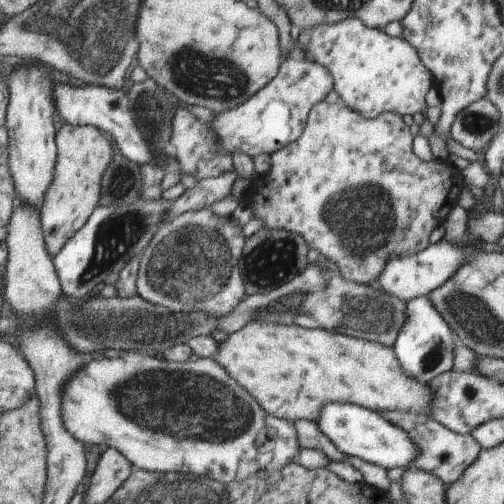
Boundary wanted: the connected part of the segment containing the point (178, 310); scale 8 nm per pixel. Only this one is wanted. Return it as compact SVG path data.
M209 208L184 213L176 220L165 223L140 259L138 296L175 314L203 312L217 320L227 316L247 297L245 282L238 267L248 239L243 235L242 227L233 216L219 216Z

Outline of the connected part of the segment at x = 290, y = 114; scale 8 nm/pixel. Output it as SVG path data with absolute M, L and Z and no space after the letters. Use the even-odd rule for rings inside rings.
M301 51L296 52L285 59L278 77L258 94L242 106L219 112L212 118L211 126L219 136L217 148L231 157L234 152L243 152L251 158L279 153L282 146L289 146L303 136L315 106L324 102L331 90L334 90L331 72L325 66L303 58Z

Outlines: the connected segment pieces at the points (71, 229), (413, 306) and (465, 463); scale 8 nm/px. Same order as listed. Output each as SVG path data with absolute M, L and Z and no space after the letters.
M65 124L58 130L58 158L55 166L55 180L45 194L43 204L42 230L46 248L51 257L57 258L67 246L67 242L86 226L91 214L101 200L101 182L107 166L113 160L113 146L107 133L95 126Z
M416 297L407 301L405 314L407 316L401 322L401 329L398 332L398 337L395 338L394 355L401 370L409 378L417 380L419 384L427 384L435 376L451 369L451 358L453 358L451 330L441 320L441 316L433 308L433 304L427 302L427 297Z
M379 410L378 413L389 420L393 426L401 428L407 434L407 438L410 438L411 442L417 446L419 454L405 468L417 468L427 474L433 474L444 486L453 485L466 471L466 468L477 460L477 455L481 452L479 444L475 443L470 434L457 434L449 427L437 423L433 416L399 410Z

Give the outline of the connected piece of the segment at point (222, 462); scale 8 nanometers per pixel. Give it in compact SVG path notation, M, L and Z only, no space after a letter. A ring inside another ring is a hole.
M125 351L125 354L117 358L103 358L102 360L91 360L89 366L85 366L75 378L71 378L65 386L65 402L63 403L63 422L75 438L79 438L85 446L95 444L98 446L112 447L121 452L136 469L152 472L183 472L184 474L197 474L198 476L209 476L223 482L225 485L231 482L245 482L247 478L259 477L262 473L275 474L283 470L285 466L293 464L299 458L301 444L299 444L299 430L295 428L295 421L284 420L277 416L268 414L259 402L251 395L245 387L240 386L238 380L233 379L215 360L207 358L192 358L189 361L170 361L160 356L151 358L140 351Z

